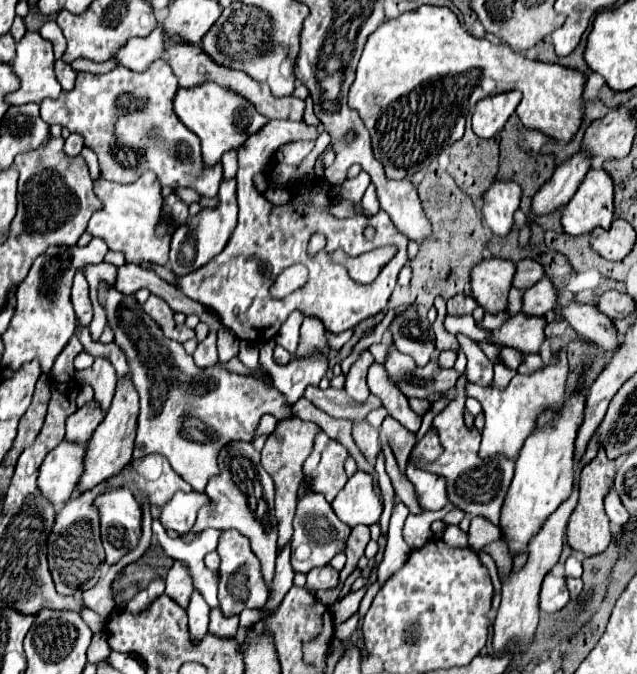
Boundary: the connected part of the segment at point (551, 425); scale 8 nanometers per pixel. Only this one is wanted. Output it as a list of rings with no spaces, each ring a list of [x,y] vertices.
[[[584,389],[576,395],[568,395],[562,411],[558,415],[544,415],[540,419],[538,429],[526,439],[524,447],[520,449],[520,455],[516,459],[514,479],[506,493],[502,515],[500,515],[500,529],[502,539],[506,541],[510,555],[518,555],[524,551],[524,545],[536,535],[536,529],[544,523],[544,517],[550,517],[558,509],[560,503],[564,503],[574,485],[574,439],[576,429],[582,423],[582,411],[584,411]]]

